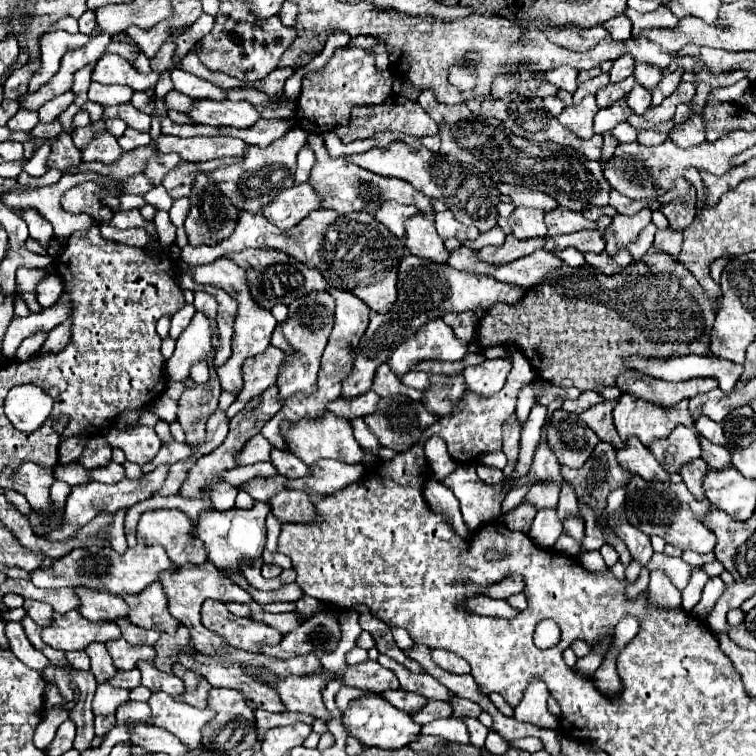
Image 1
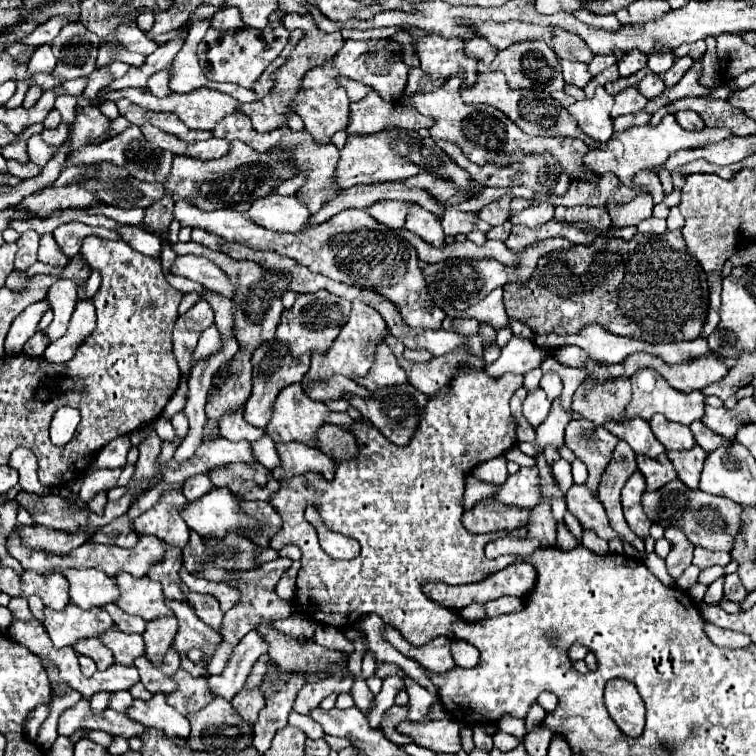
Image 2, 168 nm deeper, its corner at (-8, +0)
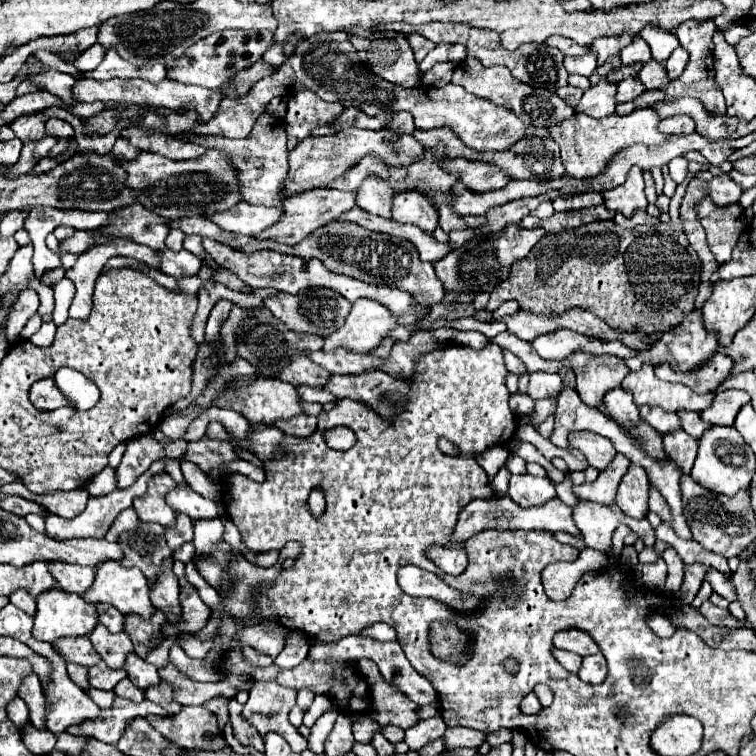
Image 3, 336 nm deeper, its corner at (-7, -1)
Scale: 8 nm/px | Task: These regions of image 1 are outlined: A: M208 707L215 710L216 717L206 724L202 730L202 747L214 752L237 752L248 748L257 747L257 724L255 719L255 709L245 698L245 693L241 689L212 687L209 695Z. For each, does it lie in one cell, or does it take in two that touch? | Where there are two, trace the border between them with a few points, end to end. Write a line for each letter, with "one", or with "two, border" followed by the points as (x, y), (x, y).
A: one

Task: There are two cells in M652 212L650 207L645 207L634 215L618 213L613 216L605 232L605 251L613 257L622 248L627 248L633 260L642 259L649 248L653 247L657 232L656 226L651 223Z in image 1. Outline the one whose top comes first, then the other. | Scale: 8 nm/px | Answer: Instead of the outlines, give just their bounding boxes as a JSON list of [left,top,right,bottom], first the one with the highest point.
[[606,207,652,256],[629,223,656,261]]

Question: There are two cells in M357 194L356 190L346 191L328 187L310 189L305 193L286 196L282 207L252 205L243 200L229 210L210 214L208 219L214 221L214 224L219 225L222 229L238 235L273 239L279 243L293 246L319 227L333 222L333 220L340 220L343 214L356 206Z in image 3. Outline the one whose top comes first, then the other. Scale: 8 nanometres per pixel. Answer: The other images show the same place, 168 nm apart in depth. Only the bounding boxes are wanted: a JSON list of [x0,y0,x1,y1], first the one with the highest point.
[[256,187,357,246],[208,200,283,236]]

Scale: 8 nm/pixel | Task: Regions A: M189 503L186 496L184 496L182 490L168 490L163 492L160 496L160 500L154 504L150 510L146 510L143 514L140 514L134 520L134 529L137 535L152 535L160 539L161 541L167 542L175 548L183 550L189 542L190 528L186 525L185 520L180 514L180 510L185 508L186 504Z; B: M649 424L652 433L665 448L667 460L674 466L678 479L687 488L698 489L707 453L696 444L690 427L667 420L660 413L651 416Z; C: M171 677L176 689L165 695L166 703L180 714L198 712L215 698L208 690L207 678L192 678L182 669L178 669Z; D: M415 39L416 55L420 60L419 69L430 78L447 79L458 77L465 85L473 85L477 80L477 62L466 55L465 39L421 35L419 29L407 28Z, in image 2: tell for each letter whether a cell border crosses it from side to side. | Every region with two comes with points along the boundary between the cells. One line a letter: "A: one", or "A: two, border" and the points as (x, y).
A: one
B: two, border (695, 445), (685, 449), (665, 450)
C: one
D: one

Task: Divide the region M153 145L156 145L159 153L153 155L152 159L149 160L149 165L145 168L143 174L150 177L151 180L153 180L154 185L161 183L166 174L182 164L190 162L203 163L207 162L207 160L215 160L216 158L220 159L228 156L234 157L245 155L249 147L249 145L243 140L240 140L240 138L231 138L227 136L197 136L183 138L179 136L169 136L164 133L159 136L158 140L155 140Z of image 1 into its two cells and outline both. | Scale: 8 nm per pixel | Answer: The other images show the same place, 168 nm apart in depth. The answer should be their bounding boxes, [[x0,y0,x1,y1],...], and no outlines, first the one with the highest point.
[[155,134,249,163],[143,153,185,185]]

